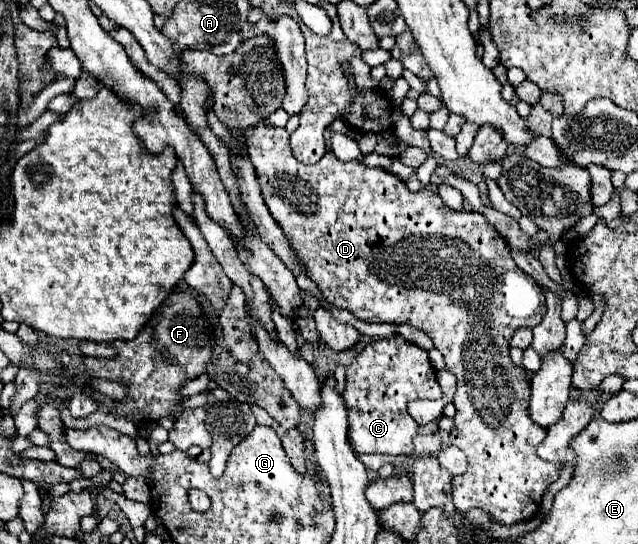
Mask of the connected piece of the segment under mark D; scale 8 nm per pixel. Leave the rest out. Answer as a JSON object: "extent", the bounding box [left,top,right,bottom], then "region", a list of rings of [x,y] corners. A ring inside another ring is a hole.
{"extent":[247,122,563,526],"region":[[[261,122],[261,124],[257,124],[257,128],[251,128],[249,136],[247,136],[247,144],[249,144],[249,148],[253,148],[253,156],[249,156],[249,158],[255,166],[257,180],[261,184],[261,194],[265,198],[265,204],[267,204],[271,216],[277,220],[277,224],[287,234],[287,240],[293,246],[295,256],[307,268],[307,276],[317,284],[323,298],[329,300],[331,304],[335,304],[337,308],[349,310],[353,316],[357,316],[359,320],[369,322],[369,324],[383,324],[383,322],[401,322],[401,324],[405,324],[407,322],[407,324],[413,324],[415,328],[421,328],[435,342],[435,348],[443,354],[447,370],[451,370],[455,374],[457,392],[455,392],[453,404],[457,408],[457,414],[453,418],[455,428],[451,430],[451,442],[453,442],[453,446],[461,448],[465,452],[467,460],[469,460],[469,470],[465,474],[453,478],[453,504],[455,504],[455,508],[463,510],[463,512],[467,512],[471,508],[481,508],[495,522],[507,524],[507,526],[533,518],[539,512],[541,498],[543,498],[545,490],[549,488],[551,482],[555,482],[559,478],[559,470],[563,468],[563,464],[553,464],[553,462],[541,460],[537,456],[537,446],[545,438],[547,430],[541,424],[533,422],[531,416],[529,416],[531,388],[517,388],[517,380],[513,380],[513,372],[507,372],[507,340],[511,340],[511,336],[517,328],[537,326],[541,322],[541,316],[545,316],[545,296],[541,292],[541,286],[537,282],[533,286],[533,276],[521,272],[521,268],[517,268],[517,264],[513,264],[513,258],[509,256],[509,250],[505,248],[505,244],[501,244],[501,236],[497,234],[497,230],[485,220],[485,216],[481,216],[477,212],[467,212],[467,210],[455,212],[455,210],[447,208],[443,204],[443,200],[439,198],[439,194],[435,194],[431,190],[411,192],[405,186],[405,182],[399,180],[395,174],[385,172],[383,168],[365,166],[359,160],[343,162],[333,152],[331,154],[327,152],[317,164],[305,166],[291,154],[289,132],[285,128],[273,126],[269,122]]]}

